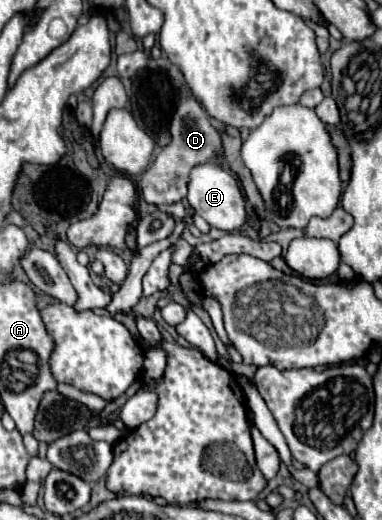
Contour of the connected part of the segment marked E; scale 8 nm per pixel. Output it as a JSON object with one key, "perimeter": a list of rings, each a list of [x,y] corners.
{"perimeter":[[[202,163],[190,171],[186,199],[190,207],[194,209],[194,213],[198,213],[202,219],[206,219],[216,229],[234,231],[234,229],[240,229],[242,223],[246,221],[246,203],[240,193],[238,181],[226,167],[220,167],[216,163]]]}

